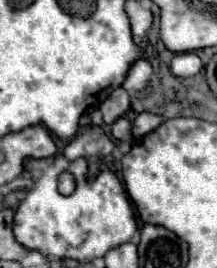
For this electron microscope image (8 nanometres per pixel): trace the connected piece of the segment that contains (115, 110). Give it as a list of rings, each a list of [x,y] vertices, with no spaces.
[[[118,87],[110,93],[110,97],[100,105],[100,111],[104,115],[104,123],[112,125],[118,117],[122,117],[130,107],[130,97],[126,93],[126,89]]]

